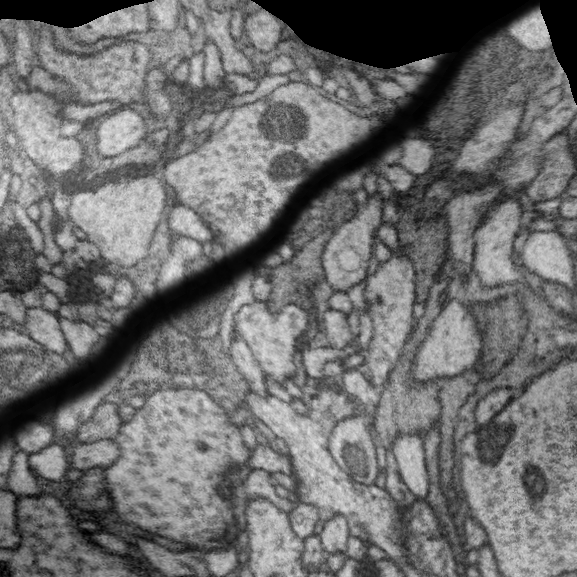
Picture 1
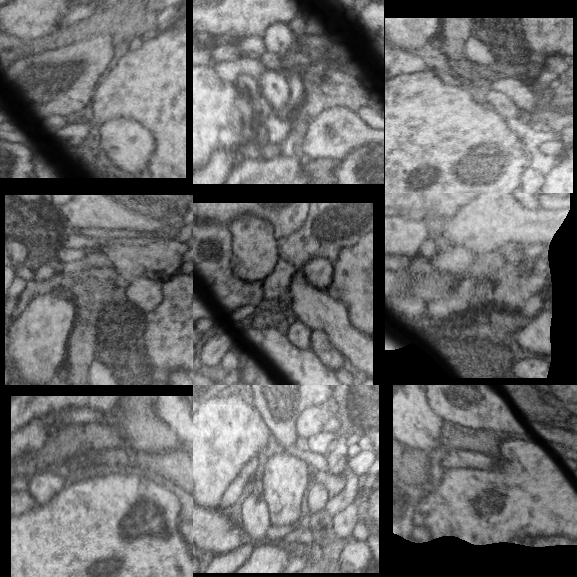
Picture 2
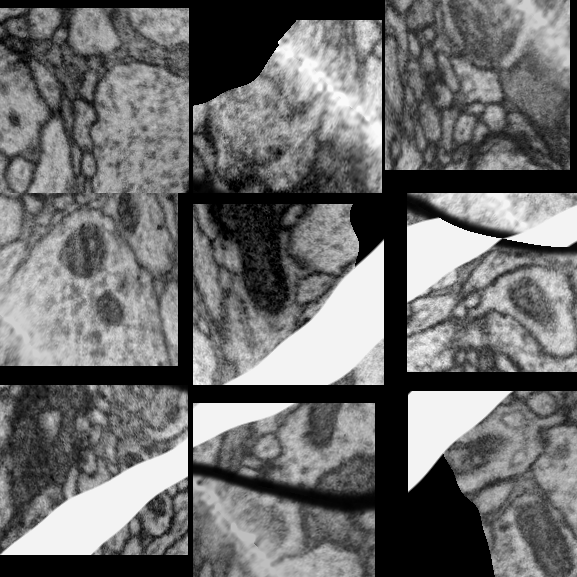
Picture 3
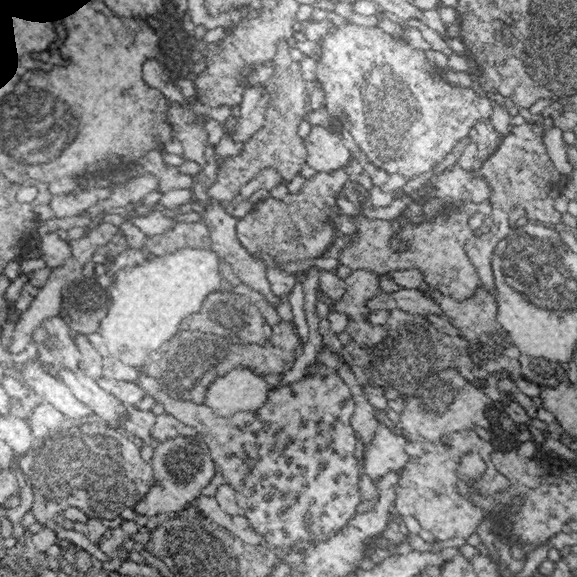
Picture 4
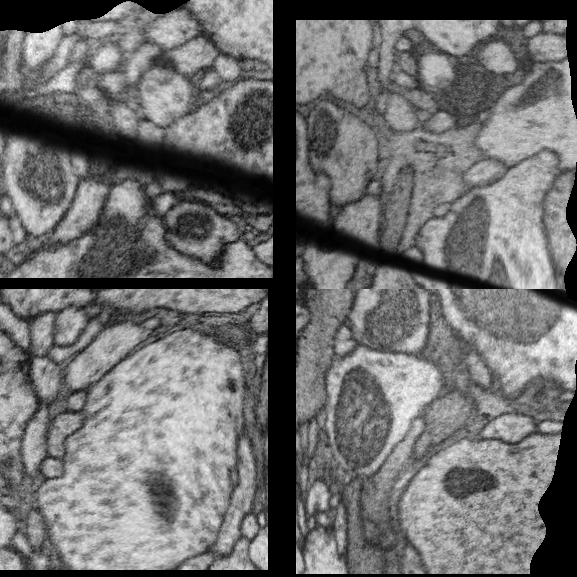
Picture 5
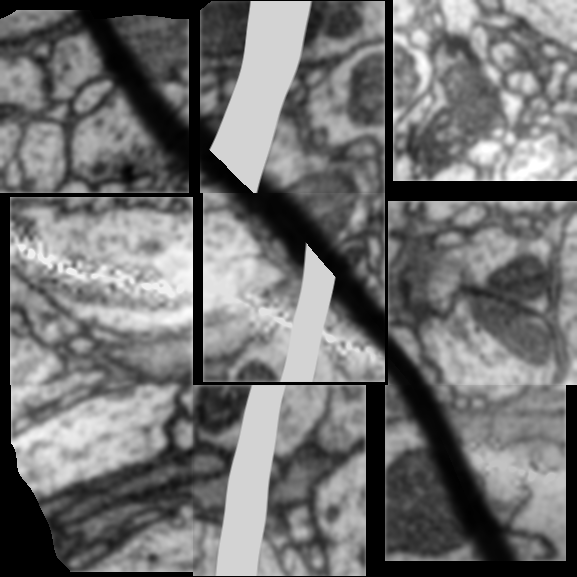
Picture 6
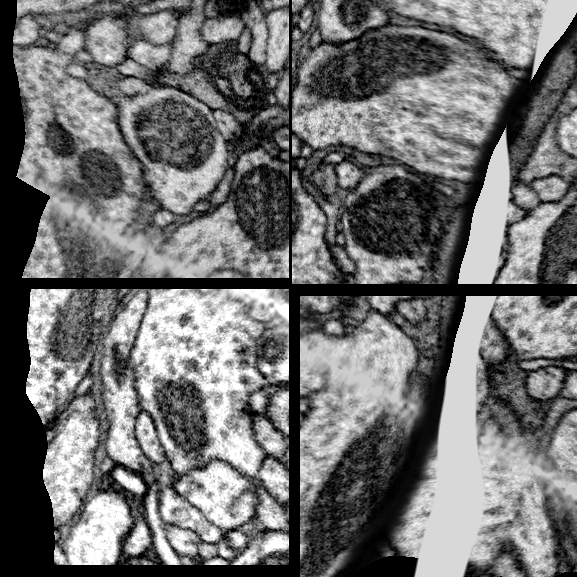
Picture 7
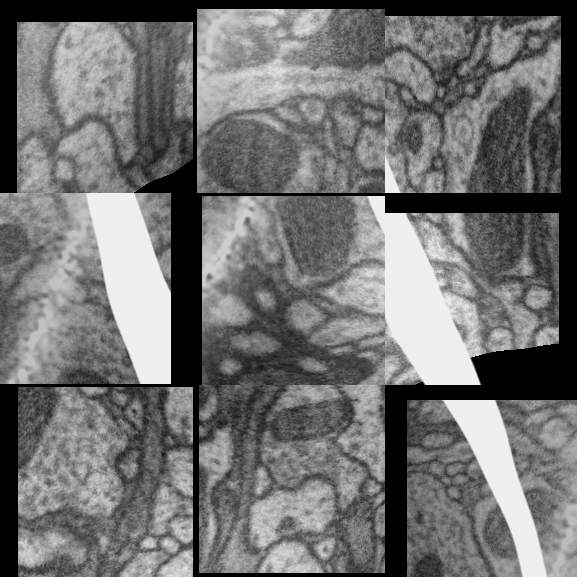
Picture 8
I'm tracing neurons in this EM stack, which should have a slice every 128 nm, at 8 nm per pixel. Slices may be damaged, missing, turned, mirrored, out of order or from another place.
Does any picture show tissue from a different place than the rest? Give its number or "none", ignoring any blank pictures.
4

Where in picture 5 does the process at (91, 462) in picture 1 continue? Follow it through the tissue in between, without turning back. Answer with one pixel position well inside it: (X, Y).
(53, 468)

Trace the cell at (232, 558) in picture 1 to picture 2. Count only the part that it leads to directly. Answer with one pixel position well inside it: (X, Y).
(230, 361)

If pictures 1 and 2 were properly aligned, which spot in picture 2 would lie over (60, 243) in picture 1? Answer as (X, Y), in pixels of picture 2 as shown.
(21, 270)

